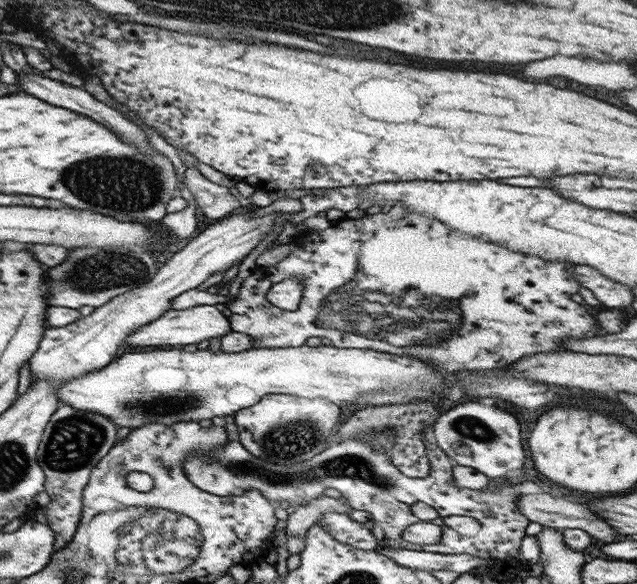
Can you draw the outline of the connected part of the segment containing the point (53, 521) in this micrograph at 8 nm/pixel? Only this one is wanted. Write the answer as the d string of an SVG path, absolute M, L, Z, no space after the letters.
M60 404L47 421L41 440L36 450L36 463L42 468L45 480L43 492L48 495L50 501L43 506L45 514L44 523L53 531L52 551L63 548L74 535L78 520L81 516L82 490L88 483L91 469L98 460L113 446L116 440L117 425L110 419L100 414L90 412L78 412L71 405Z

